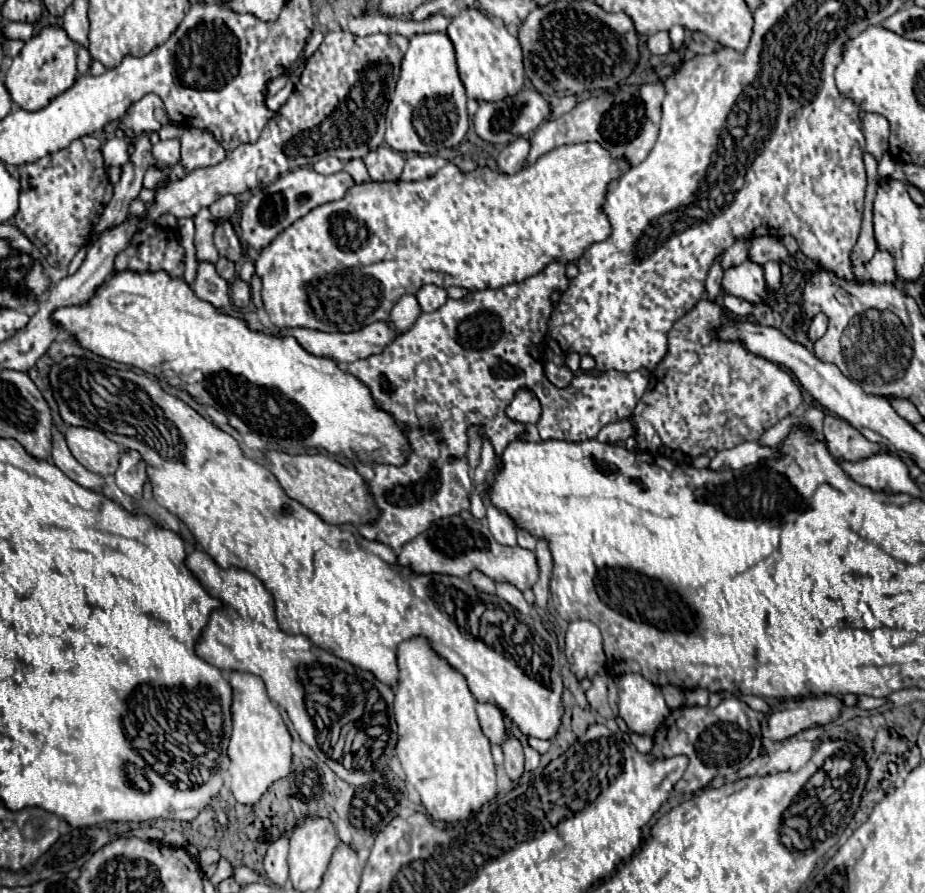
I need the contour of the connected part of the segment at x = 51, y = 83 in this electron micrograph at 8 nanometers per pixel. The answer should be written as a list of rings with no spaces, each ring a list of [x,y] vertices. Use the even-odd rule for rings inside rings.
[[[45,27],[37,37],[25,43],[21,53],[13,59],[3,83],[13,99],[25,111],[39,111],[51,99],[73,87],[77,79],[77,45],[65,35],[61,27]]]

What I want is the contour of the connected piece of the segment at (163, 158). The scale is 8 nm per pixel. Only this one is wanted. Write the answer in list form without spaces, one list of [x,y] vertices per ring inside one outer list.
[[[169,139],[169,141],[159,141],[153,145],[153,155],[157,159],[157,167],[171,167],[179,161],[179,139]]]

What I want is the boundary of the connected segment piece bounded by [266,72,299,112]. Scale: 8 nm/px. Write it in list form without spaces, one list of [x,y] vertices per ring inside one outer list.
[[[293,72],[289,73],[285,87],[274,96],[266,97],[266,105],[269,110],[277,112],[278,109],[285,103],[294,89],[294,81],[299,81],[297,75]]]

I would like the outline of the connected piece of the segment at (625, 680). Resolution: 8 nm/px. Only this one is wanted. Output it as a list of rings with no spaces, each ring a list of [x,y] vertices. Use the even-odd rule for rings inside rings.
[[[625,673],[619,685],[619,715],[635,733],[653,735],[659,723],[671,713],[663,693],[639,673]]]

